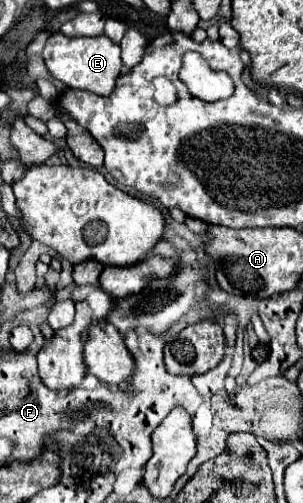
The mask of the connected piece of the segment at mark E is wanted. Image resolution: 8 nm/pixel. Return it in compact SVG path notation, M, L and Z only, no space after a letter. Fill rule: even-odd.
M53 33L47 39L43 59L53 79L65 83L71 89L83 89L101 97L111 95L111 91L115 89L115 81L121 73L121 65L123 65L119 45L113 43L107 35L65 37L61 33Z

